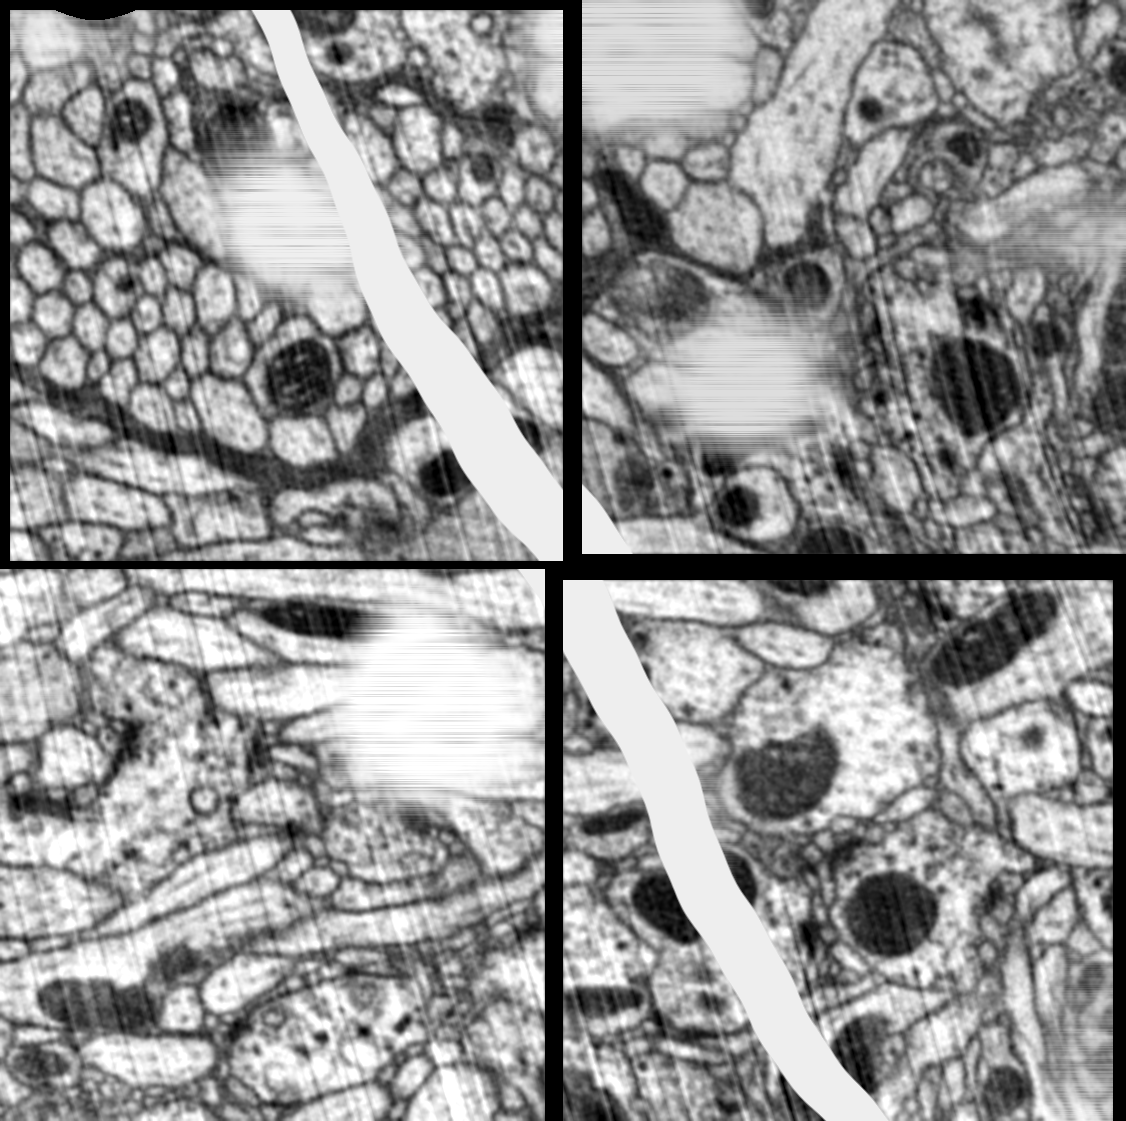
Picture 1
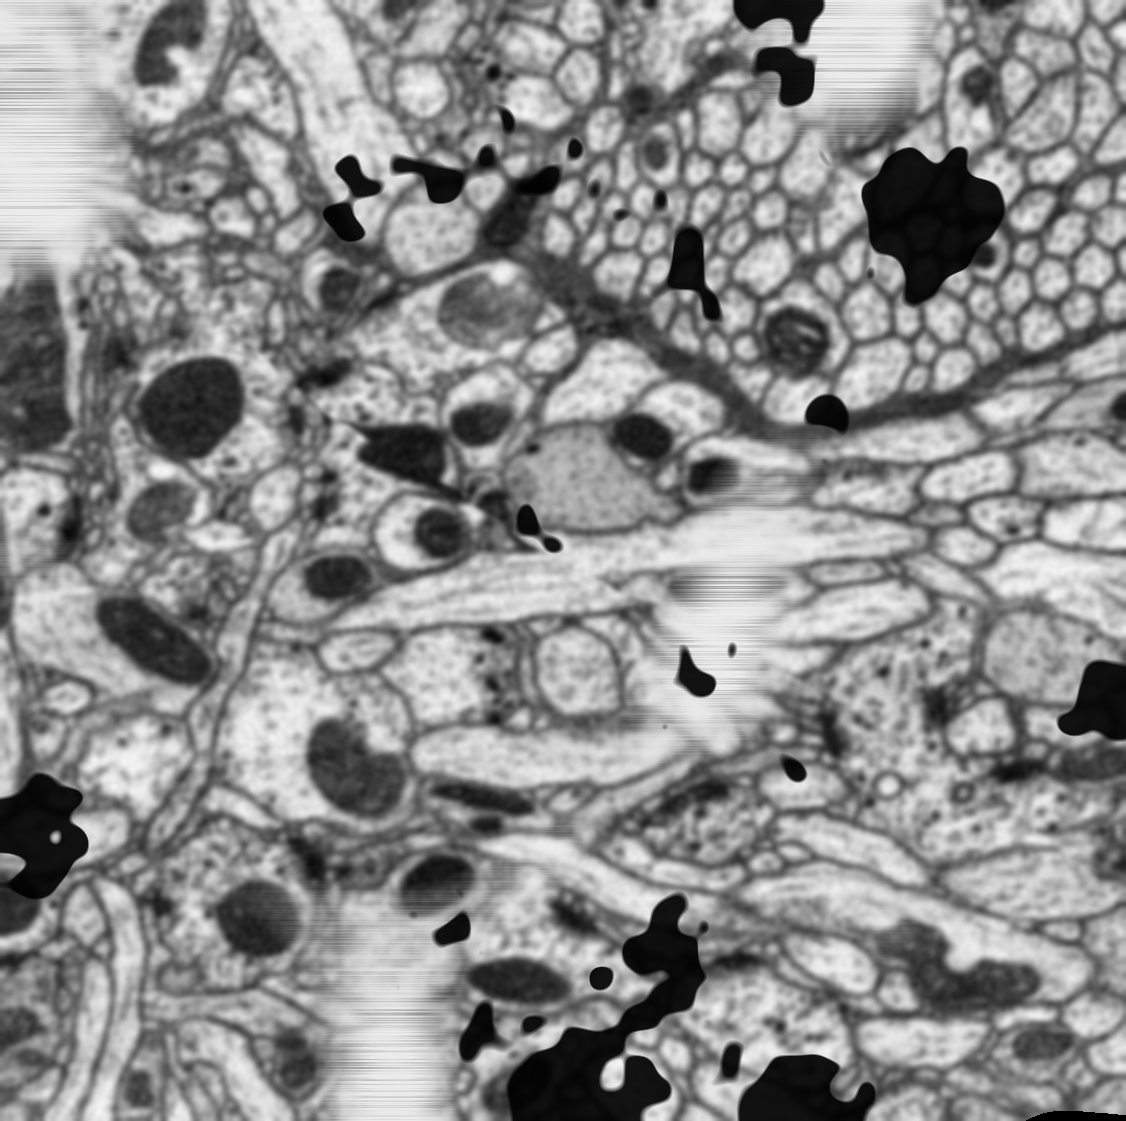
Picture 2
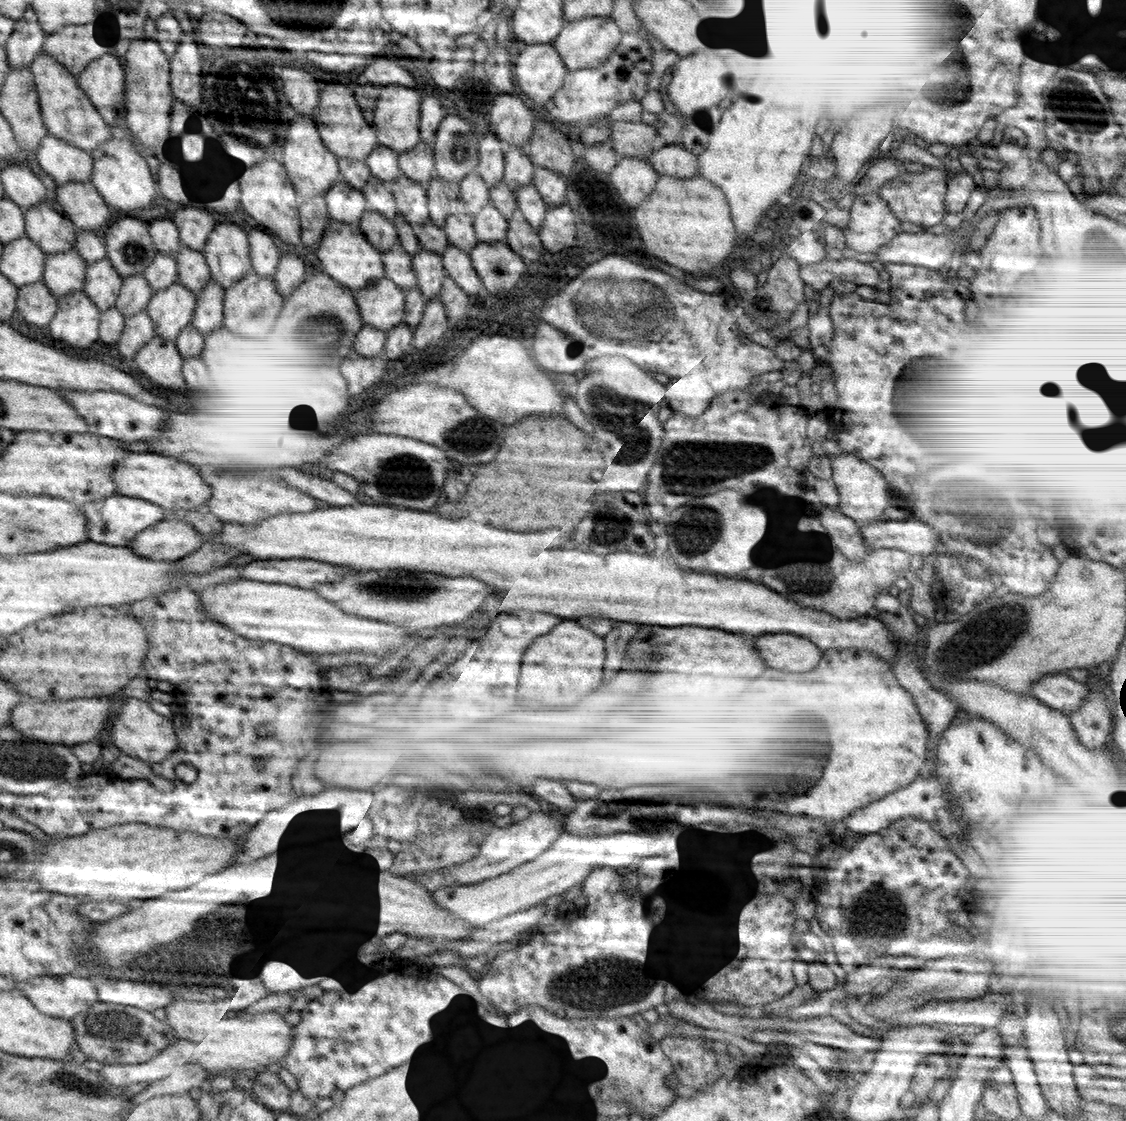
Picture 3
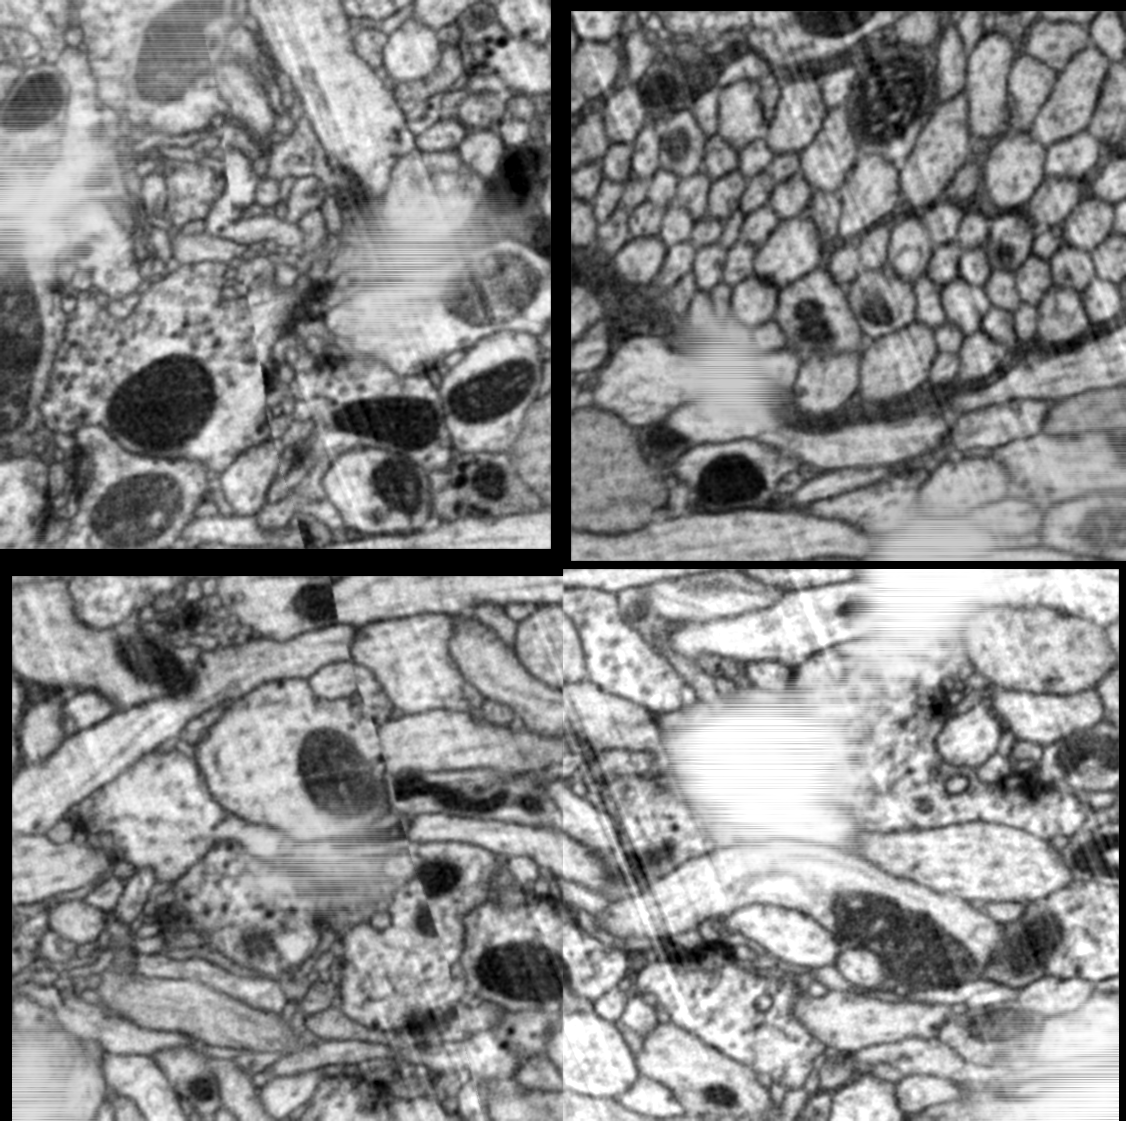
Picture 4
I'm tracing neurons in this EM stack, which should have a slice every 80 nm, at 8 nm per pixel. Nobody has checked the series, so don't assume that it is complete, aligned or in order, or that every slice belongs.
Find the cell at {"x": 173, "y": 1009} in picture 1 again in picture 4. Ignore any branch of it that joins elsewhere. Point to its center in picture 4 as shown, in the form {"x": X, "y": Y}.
{"x": 860, "y": 967}

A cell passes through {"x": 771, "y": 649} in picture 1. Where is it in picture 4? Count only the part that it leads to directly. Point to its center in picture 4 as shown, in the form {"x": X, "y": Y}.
{"x": 339, "y": 680}

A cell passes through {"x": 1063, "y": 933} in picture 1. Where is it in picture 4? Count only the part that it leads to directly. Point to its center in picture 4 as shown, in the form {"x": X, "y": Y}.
{"x": 76, "y": 920}

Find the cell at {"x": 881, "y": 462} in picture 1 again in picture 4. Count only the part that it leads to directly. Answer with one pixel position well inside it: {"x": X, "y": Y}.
{"x": 242, "y": 488}

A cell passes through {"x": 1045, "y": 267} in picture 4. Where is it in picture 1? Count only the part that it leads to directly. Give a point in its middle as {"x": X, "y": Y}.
{"x": 90, "y": 323}

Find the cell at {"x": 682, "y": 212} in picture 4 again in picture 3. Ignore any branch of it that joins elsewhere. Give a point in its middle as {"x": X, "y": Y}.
{"x": 459, "y": 227}

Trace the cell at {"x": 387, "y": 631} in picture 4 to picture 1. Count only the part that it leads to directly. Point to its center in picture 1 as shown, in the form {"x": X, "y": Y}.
{"x": 692, "y": 672}

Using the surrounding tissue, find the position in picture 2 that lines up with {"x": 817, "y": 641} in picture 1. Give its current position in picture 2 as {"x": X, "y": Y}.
{"x": 332, "y": 644}

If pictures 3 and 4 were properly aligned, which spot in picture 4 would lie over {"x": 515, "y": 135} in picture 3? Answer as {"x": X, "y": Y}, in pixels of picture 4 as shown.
{"x": 621, "y": 137}

